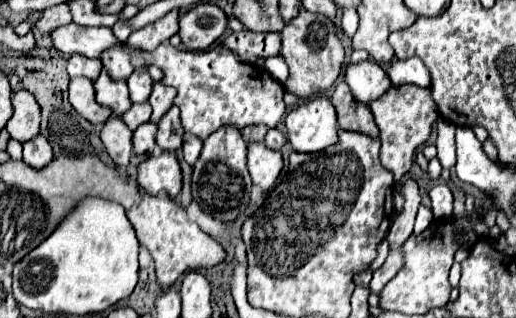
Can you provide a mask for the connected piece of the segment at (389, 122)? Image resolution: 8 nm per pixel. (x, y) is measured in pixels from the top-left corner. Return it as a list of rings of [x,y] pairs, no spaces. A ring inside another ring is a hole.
[[[401,85],[401,87],[391,87],[381,97],[371,101],[369,109],[375,117],[377,127],[379,127],[381,165],[393,173],[394,189],[399,189],[401,180],[411,169],[413,155],[415,155],[417,147],[421,147],[431,135],[431,127],[439,117],[437,105],[431,99],[429,89],[421,89],[421,87],[413,87],[413,85]]]

